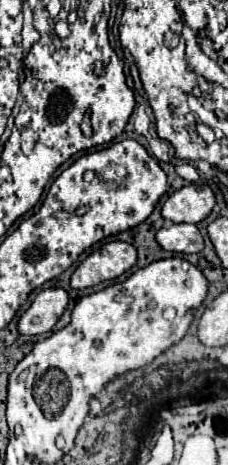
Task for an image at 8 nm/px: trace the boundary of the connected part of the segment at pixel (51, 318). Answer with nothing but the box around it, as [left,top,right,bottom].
[18,288,68,334]

